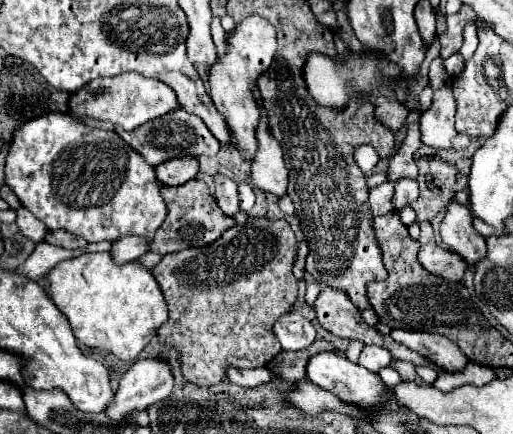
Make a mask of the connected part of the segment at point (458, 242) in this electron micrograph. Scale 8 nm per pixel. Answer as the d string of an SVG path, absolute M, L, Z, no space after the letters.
M449 202L447 214L441 224L441 238L455 254L461 254L469 266L485 258L485 238L473 228L469 208Z

